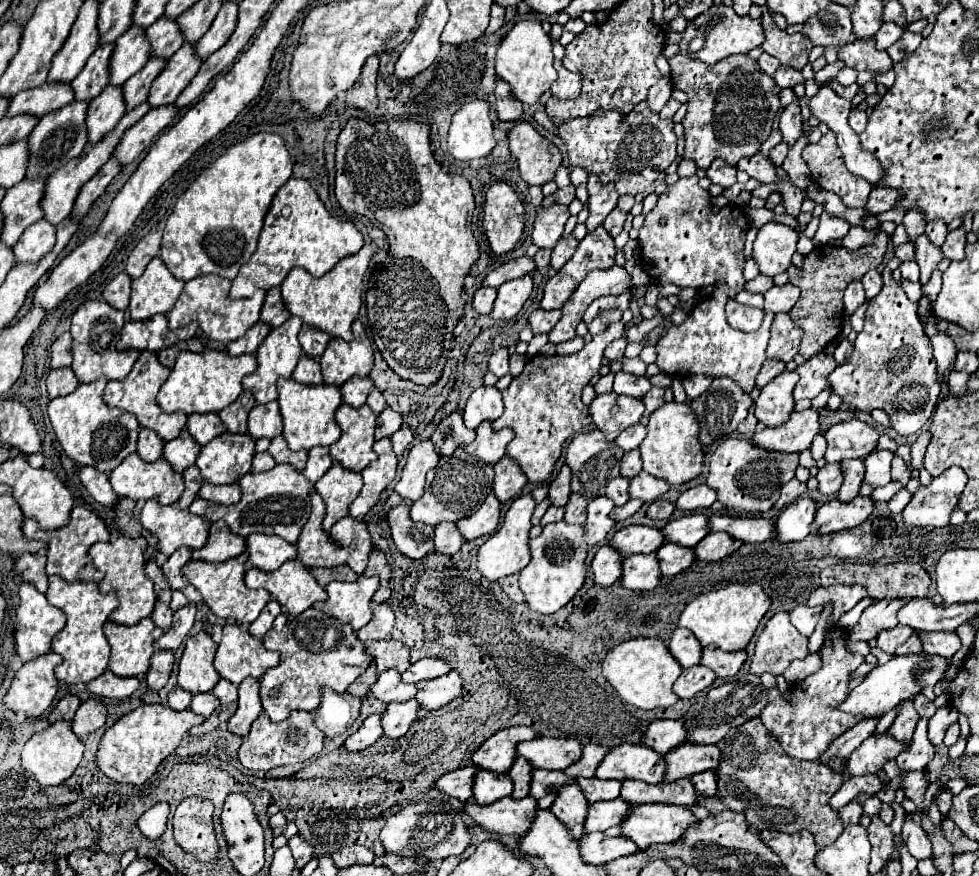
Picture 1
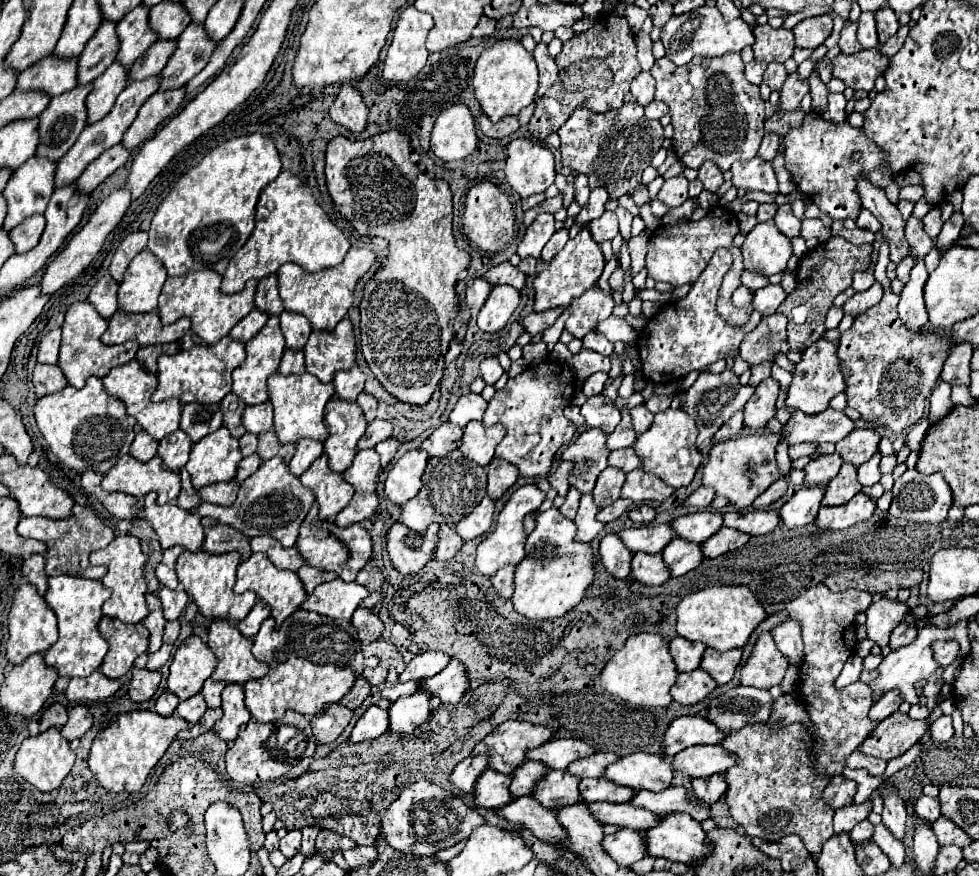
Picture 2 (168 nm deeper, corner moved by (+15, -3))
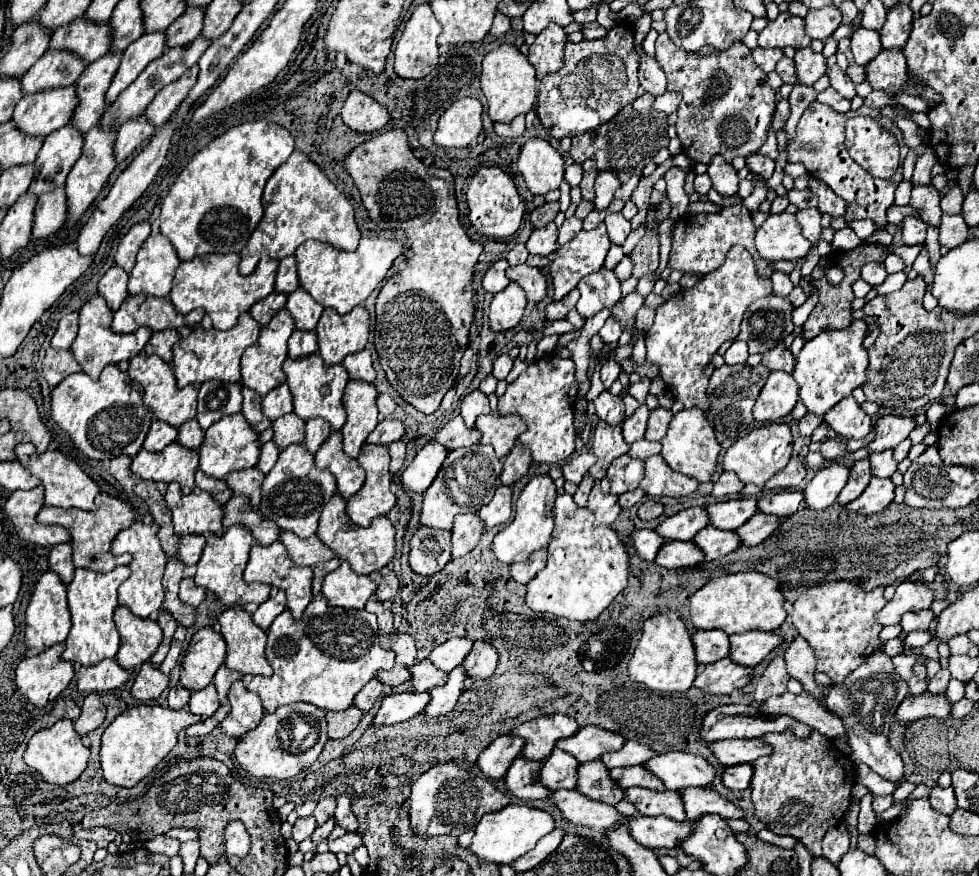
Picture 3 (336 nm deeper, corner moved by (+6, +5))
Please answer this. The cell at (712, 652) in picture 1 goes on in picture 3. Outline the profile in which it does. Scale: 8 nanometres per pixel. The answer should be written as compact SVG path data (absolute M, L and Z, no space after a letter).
M751 629L749 633L731 635L731 659L745 667L759 665L773 649L783 643L783 635L779 631L759 631Z

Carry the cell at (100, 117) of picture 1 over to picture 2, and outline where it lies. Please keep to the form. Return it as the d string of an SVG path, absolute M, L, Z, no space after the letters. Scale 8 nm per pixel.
M114 61L94 83L92 91L86 99L86 111L88 111L88 123L100 121L104 115L110 113L116 97L126 87L126 69Z

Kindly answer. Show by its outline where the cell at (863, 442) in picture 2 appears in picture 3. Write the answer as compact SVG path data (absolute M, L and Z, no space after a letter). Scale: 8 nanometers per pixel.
M885 415L875 425L875 439L867 445L873 453L883 449L897 447L903 439L909 437L909 433L915 429L915 417L899 417L899 415Z

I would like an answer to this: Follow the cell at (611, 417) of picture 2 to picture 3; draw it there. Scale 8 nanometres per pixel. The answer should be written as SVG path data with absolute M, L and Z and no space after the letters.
M603 391L597 399L595 399L595 413L601 421L609 423L609 425L619 425L623 421L623 413L625 413L625 405L621 401L621 397L611 395L609 391Z

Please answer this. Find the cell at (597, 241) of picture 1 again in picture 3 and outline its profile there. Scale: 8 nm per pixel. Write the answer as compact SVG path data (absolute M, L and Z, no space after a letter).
M599 223L593 231L579 231L569 243L559 247L555 259L549 265L549 273L555 287L555 301L561 301L577 283L603 267L605 255L611 247L605 223Z

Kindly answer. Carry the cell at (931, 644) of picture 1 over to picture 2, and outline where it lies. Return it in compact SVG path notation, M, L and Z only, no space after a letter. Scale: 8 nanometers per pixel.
M934 641L932 643L932 651L934 651L934 657L936 661L942 665L942 667L948 667L956 657L958 657L958 643L956 641Z

